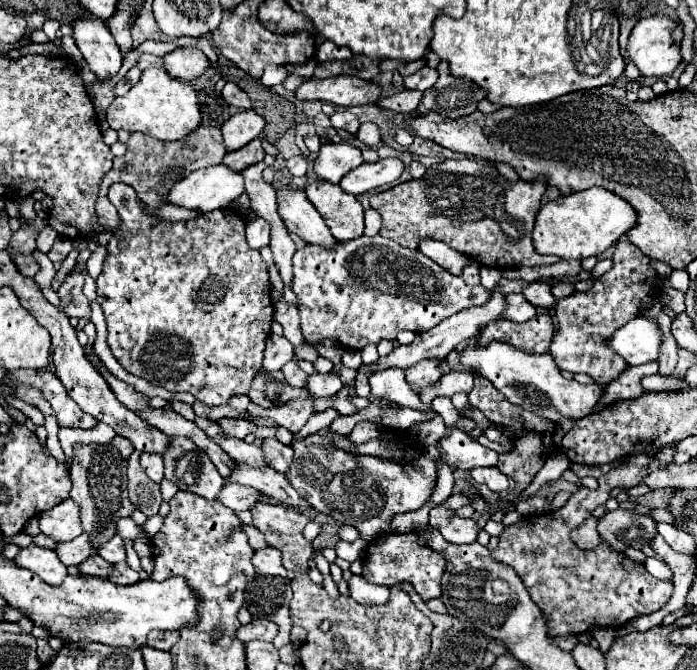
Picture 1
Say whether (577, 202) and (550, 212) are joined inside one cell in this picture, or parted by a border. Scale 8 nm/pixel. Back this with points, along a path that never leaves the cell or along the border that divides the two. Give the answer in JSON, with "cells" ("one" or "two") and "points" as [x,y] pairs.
{"cells":"one","points":[[564,212]]}

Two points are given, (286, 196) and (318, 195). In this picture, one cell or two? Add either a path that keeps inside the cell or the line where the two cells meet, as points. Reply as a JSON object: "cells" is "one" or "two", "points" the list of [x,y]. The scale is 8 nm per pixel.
{"cells":"two","points":[[304,190],[309,201],[313,203],[315,209],[321,214],[333,237],[338,242]]}

